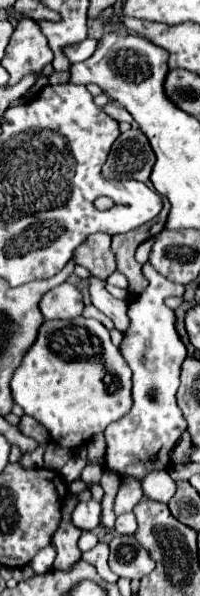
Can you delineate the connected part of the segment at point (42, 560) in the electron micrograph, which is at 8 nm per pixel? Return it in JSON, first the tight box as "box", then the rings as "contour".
{"box":[29,545,55,573],"contour":[[[47,545],[45,549],[41,549],[33,561],[29,563],[33,567],[35,573],[47,573],[51,567],[53,567],[53,559],[55,559],[55,547],[53,545]]]}

